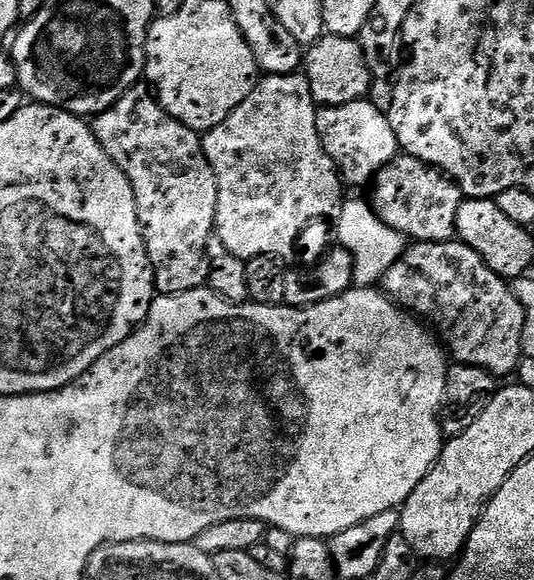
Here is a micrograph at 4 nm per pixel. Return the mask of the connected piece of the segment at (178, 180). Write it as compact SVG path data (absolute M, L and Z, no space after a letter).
M139 83L132 86L112 107L93 118L92 128L104 151L124 171L128 183L132 183L132 195L136 199L136 215L148 251L150 266L154 269L154 288L159 294L171 297L184 291L201 289L208 279L209 261L206 248L215 232L216 175L208 163L208 155L202 146L202 137L184 123L180 123L152 92L151 86Z

